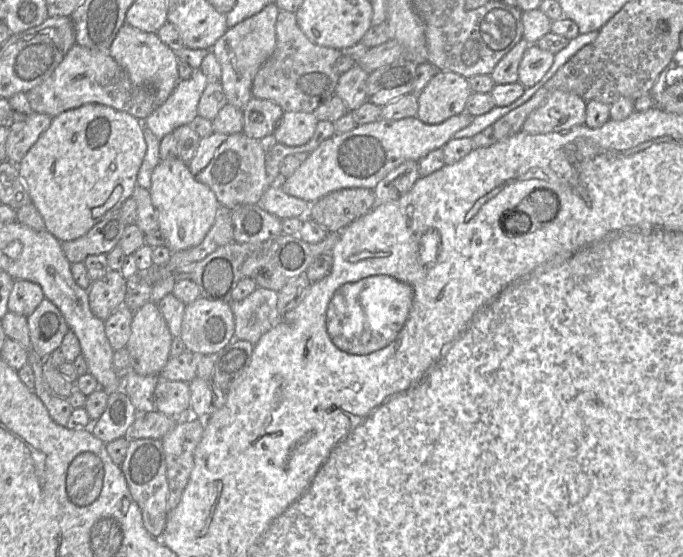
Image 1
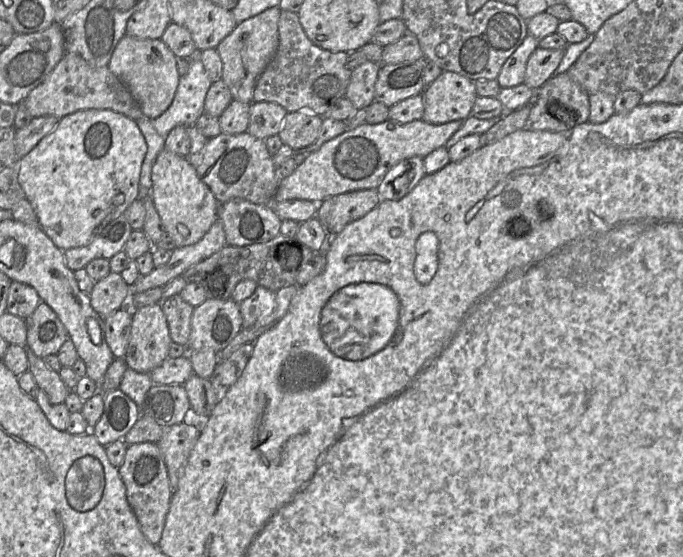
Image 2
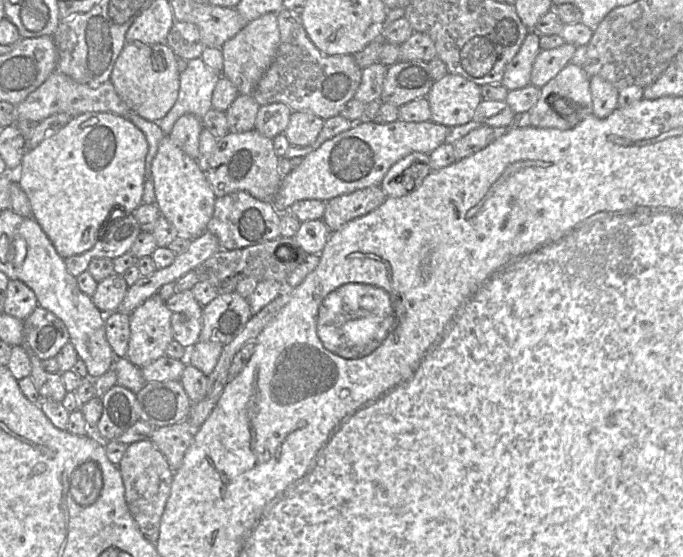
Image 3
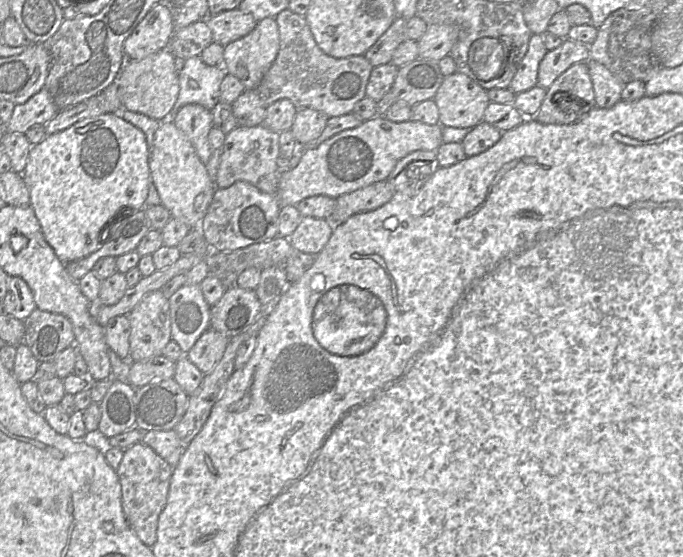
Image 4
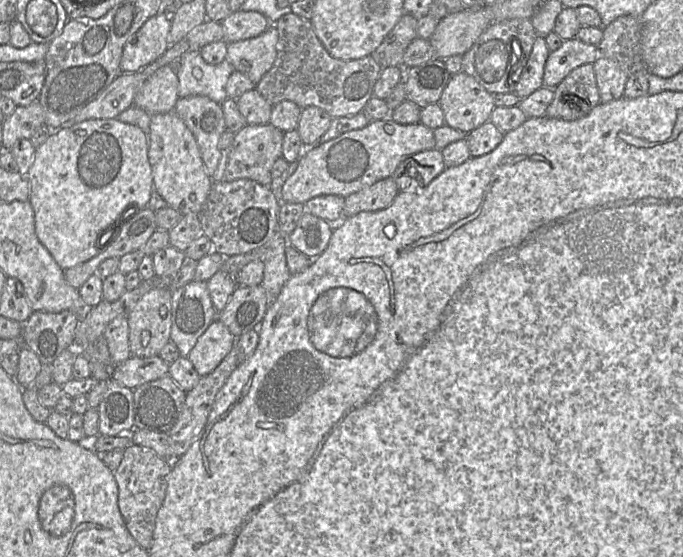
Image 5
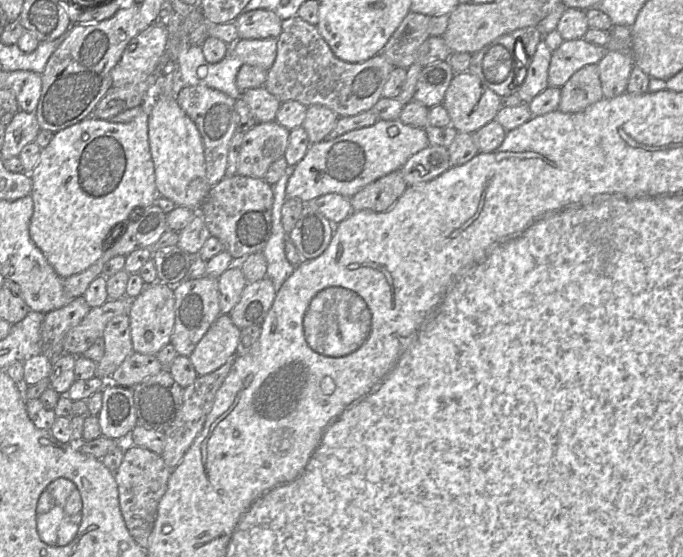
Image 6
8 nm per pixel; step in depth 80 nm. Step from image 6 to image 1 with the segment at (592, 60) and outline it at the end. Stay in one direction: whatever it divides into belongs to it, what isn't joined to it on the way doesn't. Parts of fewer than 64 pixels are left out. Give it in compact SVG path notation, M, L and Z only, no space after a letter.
M536 44L529 45L518 68L518 82L525 89L537 84L551 68L555 54L542 50Z

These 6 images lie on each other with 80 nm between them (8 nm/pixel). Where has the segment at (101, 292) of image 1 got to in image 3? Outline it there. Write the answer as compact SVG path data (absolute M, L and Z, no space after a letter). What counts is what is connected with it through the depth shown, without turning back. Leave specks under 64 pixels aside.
M113 273L98 283L91 298L95 306L107 315L118 311L127 290L128 285L123 275Z

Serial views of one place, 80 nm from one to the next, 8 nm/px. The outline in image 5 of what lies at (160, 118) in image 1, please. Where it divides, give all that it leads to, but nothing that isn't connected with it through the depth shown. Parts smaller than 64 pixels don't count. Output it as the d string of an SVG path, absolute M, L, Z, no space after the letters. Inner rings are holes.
M189 50L180 57L180 62L180 68L176 72L180 98L205 96L220 105L228 98L226 83L235 71L228 60L225 59L217 65L210 65L203 60L200 50ZM195 67L202 70L201 79L194 77Z

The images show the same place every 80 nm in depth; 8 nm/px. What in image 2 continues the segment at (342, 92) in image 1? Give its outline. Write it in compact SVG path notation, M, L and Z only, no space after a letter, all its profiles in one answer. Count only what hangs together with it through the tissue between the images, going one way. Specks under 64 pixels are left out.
M366 61L351 71L345 97L356 109L366 108L374 101L374 87L381 65Z

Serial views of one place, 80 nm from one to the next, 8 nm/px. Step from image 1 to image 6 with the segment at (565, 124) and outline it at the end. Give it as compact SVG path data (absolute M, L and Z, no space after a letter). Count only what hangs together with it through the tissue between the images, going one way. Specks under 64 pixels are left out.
M589 64L575 72L561 87L558 111L579 113L603 98L598 64Z

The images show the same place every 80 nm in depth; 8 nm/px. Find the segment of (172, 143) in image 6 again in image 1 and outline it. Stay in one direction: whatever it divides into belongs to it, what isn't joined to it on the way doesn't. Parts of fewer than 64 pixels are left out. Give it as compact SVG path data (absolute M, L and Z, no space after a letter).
M179 158L161 160L151 177L150 196L156 210L159 230L166 238L166 247L173 252L194 248L202 243L223 208L215 193L192 175Z

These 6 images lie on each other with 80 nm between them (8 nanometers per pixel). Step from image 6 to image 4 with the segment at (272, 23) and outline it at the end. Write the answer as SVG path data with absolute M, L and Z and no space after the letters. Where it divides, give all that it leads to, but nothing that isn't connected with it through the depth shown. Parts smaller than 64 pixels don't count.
M238 8L208 15L205 19L211 29L213 42L225 46L249 34L256 26L256 19Z

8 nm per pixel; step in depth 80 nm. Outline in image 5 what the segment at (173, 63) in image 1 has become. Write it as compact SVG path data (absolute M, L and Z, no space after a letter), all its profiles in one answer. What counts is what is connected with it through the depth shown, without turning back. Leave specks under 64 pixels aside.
M170 65L160 67L135 94L133 106L150 115L172 112L178 96L178 78Z

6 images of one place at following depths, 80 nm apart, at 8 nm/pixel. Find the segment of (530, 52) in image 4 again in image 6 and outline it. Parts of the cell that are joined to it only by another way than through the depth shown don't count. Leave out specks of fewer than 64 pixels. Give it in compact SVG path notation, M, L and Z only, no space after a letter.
M542 39L537 45L532 61L527 68L526 76L516 93L522 103L528 104L549 86L548 69L551 56L552 51Z

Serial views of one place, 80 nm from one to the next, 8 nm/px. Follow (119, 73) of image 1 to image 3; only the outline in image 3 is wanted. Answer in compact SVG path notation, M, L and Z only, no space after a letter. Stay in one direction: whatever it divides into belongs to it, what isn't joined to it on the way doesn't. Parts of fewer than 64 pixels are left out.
M56 69L39 88L16 106L16 119L41 122L53 114L66 113L77 116L86 112L108 112L128 119L133 113L116 93L110 80L97 88L91 88L74 81Z

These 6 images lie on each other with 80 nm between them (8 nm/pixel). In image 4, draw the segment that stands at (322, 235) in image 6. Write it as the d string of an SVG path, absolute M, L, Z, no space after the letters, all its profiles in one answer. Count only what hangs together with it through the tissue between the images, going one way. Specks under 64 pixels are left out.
M302 217L289 242L302 253L317 255L330 239L333 227L329 219Z

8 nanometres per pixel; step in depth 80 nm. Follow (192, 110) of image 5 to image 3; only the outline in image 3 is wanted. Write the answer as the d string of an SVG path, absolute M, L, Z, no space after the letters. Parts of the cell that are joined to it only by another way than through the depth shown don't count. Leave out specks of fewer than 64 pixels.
M185 114L175 122L169 137L184 153L198 161L199 137L202 130L201 119L192 114Z

